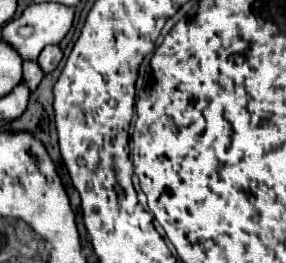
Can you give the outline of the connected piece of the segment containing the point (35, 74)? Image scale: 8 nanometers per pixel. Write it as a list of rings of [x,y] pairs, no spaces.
[[[26,60],[24,62],[24,78],[22,80],[28,84],[28,88],[36,90],[36,86],[40,84],[42,78],[44,78],[44,72],[42,72],[38,60]]]

